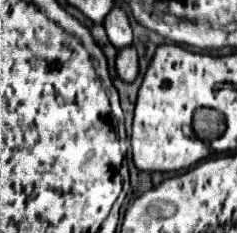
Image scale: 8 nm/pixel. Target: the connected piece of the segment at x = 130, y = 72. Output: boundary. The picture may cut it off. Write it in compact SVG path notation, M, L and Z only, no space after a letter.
M127 46L127 50L117 50L117 72L121 76L121 80L125 82L133 82L137 78L139 66L137 66L137 52L133 46Z

